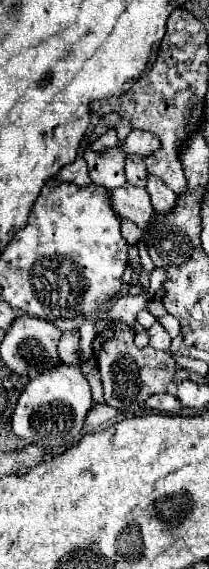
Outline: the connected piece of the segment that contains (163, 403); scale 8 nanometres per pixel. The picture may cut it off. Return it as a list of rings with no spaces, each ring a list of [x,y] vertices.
[[[164,392],[164,394],[154,394],[146,400],[146,406],[158,412],[166,412],[166,414],[176,414],[180,410],[180,402],[176,396]]]

